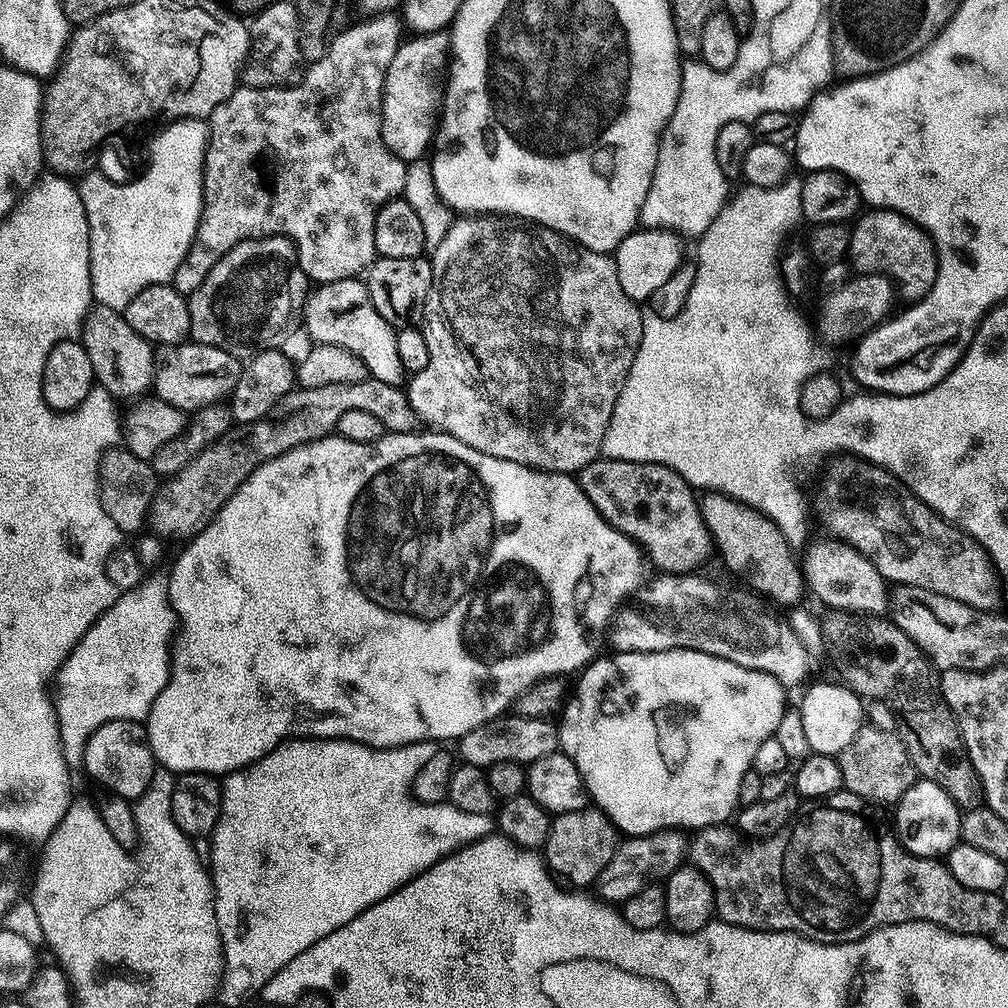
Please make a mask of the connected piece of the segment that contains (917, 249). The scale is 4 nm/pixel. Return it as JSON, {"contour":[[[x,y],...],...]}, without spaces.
{"contour":[[[891,208],[866,212],[855,221],[856,228],[854,224],[851,229],[852,241],[848,247],[851,263],[856,263],[861,273],[876,272],[891,278],[898,285],[899,295],[901,292],[908,302],[924,299],[936,281],[936,246],[931,236],[915,220],[908,220]]]}

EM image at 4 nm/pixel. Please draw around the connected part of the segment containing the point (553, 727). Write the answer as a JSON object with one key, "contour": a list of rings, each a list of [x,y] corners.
{"contour":[[[505,714],[496,717],[488,724],[470,730],[460,737],[459,759],[465,764],[473,764],[487,770],[494,762],[514,762],[515,764],[533,764],[546,754],[554,754],[560,746],[560,733],[557,725],[548,718],[530,718],[519,714]]]}

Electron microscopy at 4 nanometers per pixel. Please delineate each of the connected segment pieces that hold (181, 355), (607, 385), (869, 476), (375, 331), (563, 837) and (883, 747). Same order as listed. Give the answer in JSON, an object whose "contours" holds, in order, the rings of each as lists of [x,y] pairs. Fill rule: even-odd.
{"contours":[[[[195,342],[174,344],[159,353],[154,368],[154,392],[159,399],[185,414],[195,414],[204,407],[231,397],[234,386],[240,380],[242,364],[226,350]]],[[[464,214],[453,219],[442,242],[430,252],[430,259],[436,309],[427,313],[428,325],[422,328],[426,346],[430,346],[430,362],[426,370],[415,373],[406,384],[408,401],[419,419],[426,420],[430,423],[427,425],[447,436],[458,438],[458,442],[466,442],[466,446],[474,446],[474,450],[482,450],[482,454],[490,454],[506,462],[525,464],[540,472],[580,473],[601,455],[600,443],[604,440],[606,426],[610,426],[614,402],[630,374],[630,366],[642,342],[645,313],[640,312],[641,305],[632,300],[626,290],[622,290],[615,259],[609,253],[583,248],[553,228],[505,214]]],[[[840,454],[829,460],[832,461],[829,462],[828,469],[820,480],[820,489],[812,500],[816,507],[816,516],[832,531],[829,533],[835,539],[857,548],[876,567],[878,574],[882,574],[885,582],[892,586],[922,586],[922,590],[954,598],[983,612],[994,612],[1001,607],[1001,575],[992,556],[970,533],[952,521],[941,518],[938,512],[917,498],[916,493],[901,477],[895,476],[888,469],[853,454]]],[[[363,279],[335,280],[313,287],[304,301],[302,324],[305,329],[308,327],[312,342],[342,346],[358,354],[371,379],[397,386],[405,383],[406,373],[396,341],[397,329],[388,324],[382,314],[378,314]]],[[[595,806],[562,812],[552,820],[542,856],[549,869],[557,877],[565,876],[572,883],[569,885],[580,886],[576,884],[588,884],[591,880],[593,883],[616,852],[616,836],[618,830],[612,825],[611,818]]],[[[871,726],[860,727],[854,740],[841,750],[838,759],[844,788],[858,794],[869,804],[895,805],[896,801],[902,798],[902,794],[906,794],[906,790],[910,790],[910,786],[918,779],[908,747],[896,732],[878,730]]]]}

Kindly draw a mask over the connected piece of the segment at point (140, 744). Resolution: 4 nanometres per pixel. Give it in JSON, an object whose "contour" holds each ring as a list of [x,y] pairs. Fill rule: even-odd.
{"contour":[[[115,720],[98,726],[86,742],[83,771],[89,772],[111,795],[135,802],[152,785],[152,775],[158,770],[156,758],[148,744],[148,733],[143,723],[134,720]]]}

